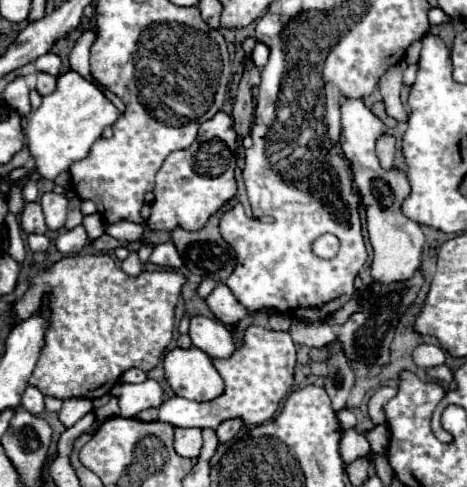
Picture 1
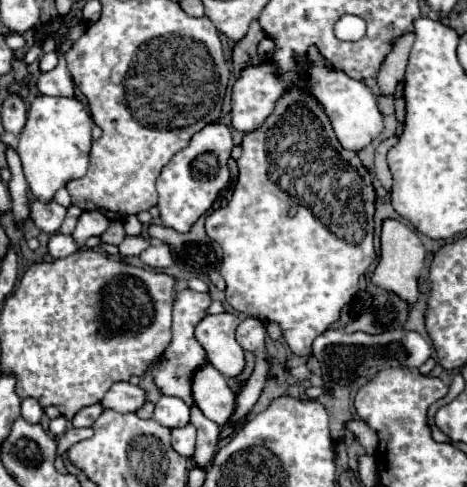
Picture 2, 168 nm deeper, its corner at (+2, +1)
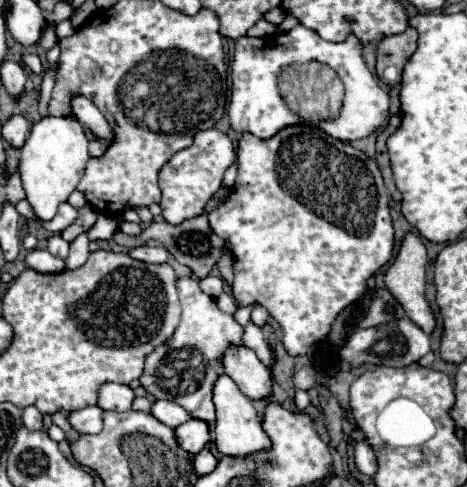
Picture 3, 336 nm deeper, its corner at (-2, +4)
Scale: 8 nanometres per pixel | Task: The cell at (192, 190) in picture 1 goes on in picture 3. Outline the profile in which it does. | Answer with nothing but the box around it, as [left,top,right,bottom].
[159,128,235,224]

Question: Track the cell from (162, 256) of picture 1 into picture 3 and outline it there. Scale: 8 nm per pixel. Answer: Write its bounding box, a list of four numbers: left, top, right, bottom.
[129,246,169,264]

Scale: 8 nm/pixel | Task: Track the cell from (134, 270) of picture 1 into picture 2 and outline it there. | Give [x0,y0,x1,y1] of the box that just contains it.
[119,237,149,257]

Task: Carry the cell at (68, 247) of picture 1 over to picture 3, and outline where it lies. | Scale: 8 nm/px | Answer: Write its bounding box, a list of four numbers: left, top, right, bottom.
[47,234,69,258]

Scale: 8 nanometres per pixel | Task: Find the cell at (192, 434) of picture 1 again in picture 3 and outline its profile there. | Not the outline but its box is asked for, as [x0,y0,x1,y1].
[175,418,211,454]

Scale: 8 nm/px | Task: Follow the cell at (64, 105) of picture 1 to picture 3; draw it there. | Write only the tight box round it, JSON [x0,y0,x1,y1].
[19,116,89,222]

